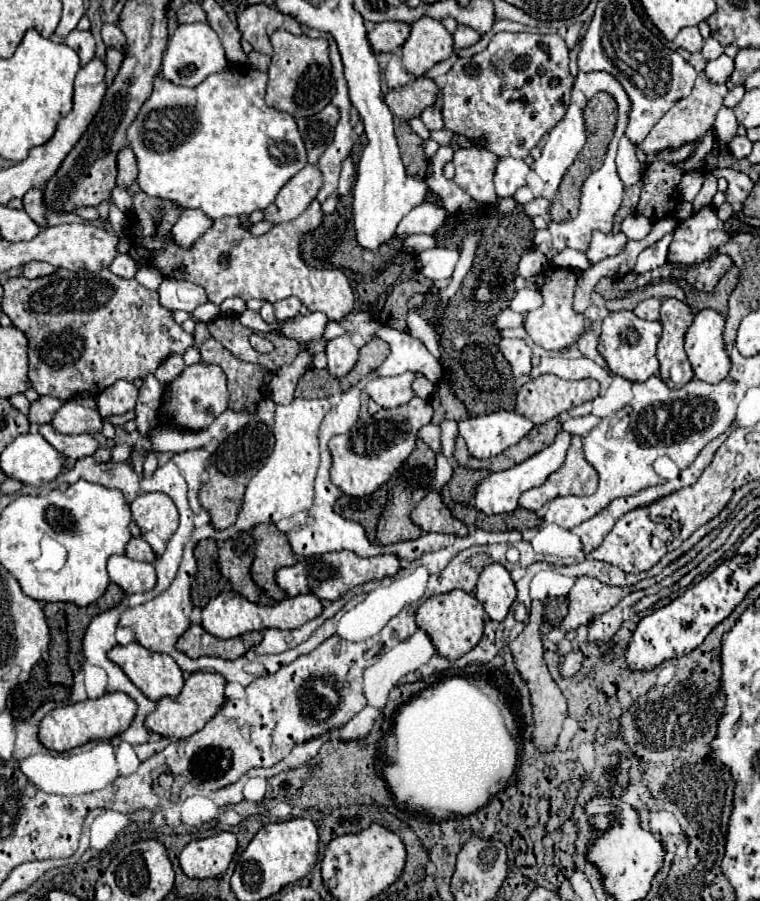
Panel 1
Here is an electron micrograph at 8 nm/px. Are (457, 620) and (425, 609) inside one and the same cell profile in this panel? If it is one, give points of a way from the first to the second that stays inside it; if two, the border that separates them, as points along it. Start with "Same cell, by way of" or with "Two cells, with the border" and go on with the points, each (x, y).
Same cell, by way of (448, 622)

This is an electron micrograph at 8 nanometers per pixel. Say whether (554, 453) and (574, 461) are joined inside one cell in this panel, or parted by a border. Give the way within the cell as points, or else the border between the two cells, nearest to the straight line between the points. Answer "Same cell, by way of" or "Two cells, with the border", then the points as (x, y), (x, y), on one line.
Two cells, with the border (518, 507), (519, 498), (523, 492), (541, 486), (553, 472), (556, 472), (563, 465), (572, 436)

